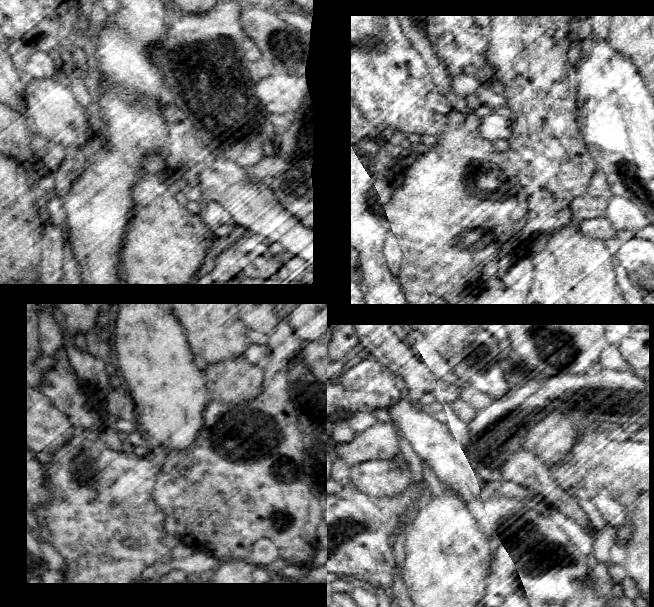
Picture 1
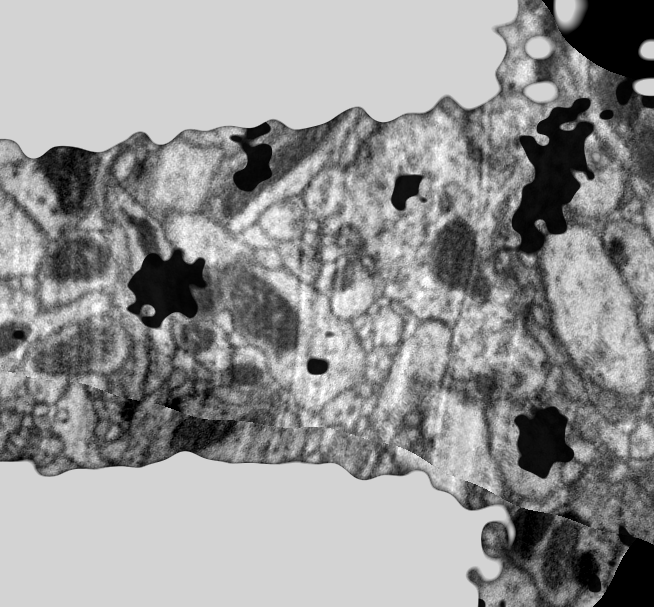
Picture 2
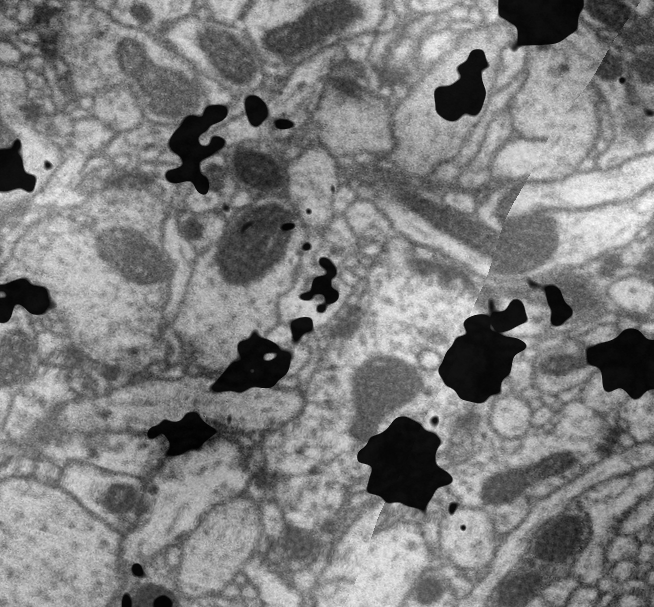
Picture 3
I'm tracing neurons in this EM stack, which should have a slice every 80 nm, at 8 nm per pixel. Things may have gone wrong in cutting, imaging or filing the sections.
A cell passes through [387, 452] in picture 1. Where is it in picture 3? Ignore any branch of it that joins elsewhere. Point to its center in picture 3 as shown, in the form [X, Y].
[117, 109]

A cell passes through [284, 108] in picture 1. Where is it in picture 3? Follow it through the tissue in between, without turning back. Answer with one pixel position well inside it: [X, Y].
[634, 295]

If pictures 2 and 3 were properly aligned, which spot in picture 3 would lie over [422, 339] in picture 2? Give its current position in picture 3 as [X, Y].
[285, 395]

